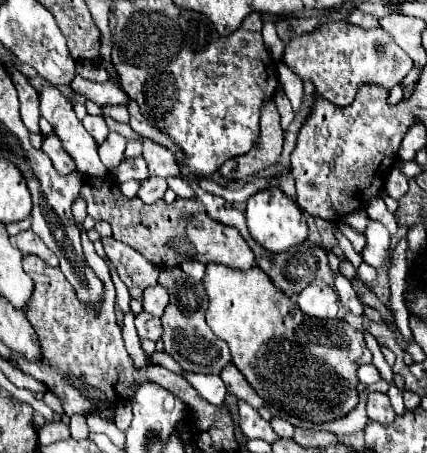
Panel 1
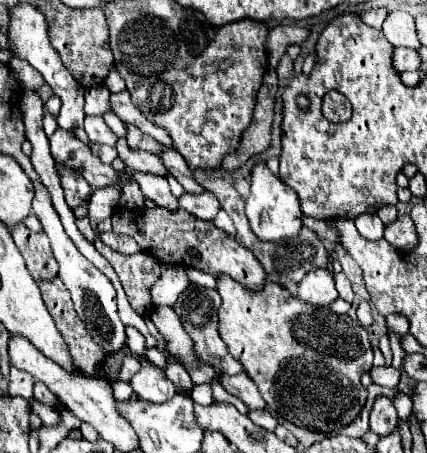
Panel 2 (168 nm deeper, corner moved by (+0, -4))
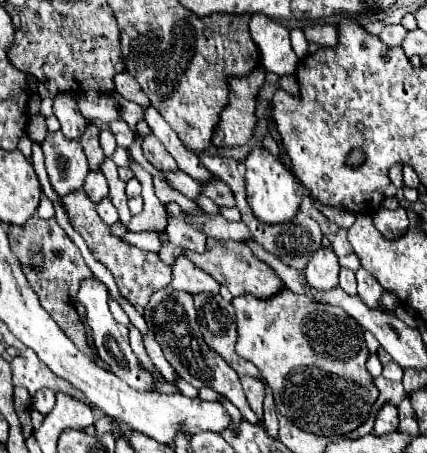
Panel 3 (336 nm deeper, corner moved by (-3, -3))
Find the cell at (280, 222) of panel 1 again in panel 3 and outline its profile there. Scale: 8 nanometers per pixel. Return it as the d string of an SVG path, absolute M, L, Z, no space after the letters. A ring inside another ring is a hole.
M254 147L244 159L244 163L246 163L246 195L254 215L262 223L282 223L294 219L294 213L298 211L304 195L304 187L298 183L296 175L286 167L286 163L280 157L274 157L264 147Z

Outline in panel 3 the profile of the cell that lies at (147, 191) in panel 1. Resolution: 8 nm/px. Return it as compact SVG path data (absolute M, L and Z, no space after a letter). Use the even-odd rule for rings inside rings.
M60 93L54 99L54 115L62 125L62 133L70 139L80 139L86 129L86 119L82 117L76 97L70 93Z

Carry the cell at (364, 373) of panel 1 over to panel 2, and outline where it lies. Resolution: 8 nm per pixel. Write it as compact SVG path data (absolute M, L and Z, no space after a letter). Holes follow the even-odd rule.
M383 366L383 368L371 368L371 380L379 386L385 386L385 388L395 388L397 382L399 382L399 376L401 372L395 370L393 366Z

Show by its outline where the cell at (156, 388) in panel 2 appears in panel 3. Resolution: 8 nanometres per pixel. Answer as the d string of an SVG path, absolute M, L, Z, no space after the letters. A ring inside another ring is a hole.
M130 325L130 327L128 327L128 337L130 337L132 351L138 355L138 359L142 361L142 365L146 365L146 369L150 369L150 371L154 371L154 373L156 373L154 365L150 365L150 361L148 361L148 357L146 357L146 351L142 349L142 335L140 335L140 331L138 331L134 325Z

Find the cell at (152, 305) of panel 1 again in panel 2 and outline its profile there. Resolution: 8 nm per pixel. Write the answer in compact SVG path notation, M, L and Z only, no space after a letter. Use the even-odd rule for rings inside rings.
M175 266L175 268L163 268L161 270L161 278L155 282L155 286L151 286L151 298L153 298L153 306L173 306L177 296L189 286L189 278L183 270L183 266Z

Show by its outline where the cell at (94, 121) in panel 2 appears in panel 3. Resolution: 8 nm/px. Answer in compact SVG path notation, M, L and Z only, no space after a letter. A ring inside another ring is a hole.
M114 121L114 123L110 123L110 131L114 133L116 143L118 143L120 147L124 147L124 149L130 149L130 145L132 145L138 137L142 137L138 131L132 131L124 121Z

